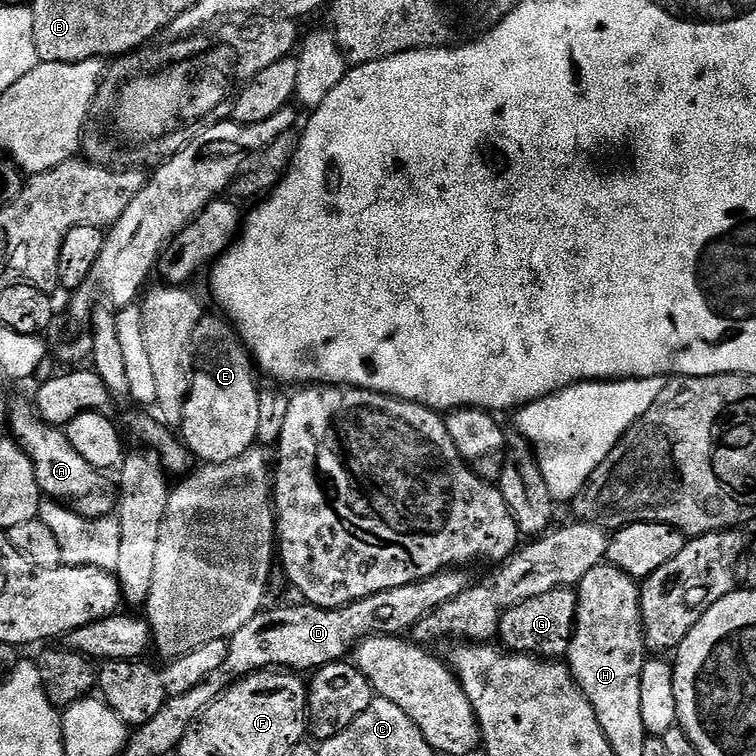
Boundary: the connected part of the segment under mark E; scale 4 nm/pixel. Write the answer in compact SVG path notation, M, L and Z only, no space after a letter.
M215 315L201 316L196 327L194 382L190 386L190 394L184 403L184 420L178 429L188 451L197 461L204 464L225 464L231 460L237 460L242 454L253 451L258 444L256 439L258 434L258 398L261 389L256 388L257 373L254 371L254 361L232 321L223 315Z

